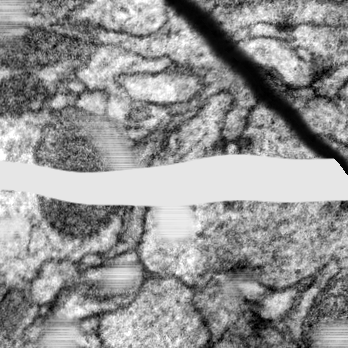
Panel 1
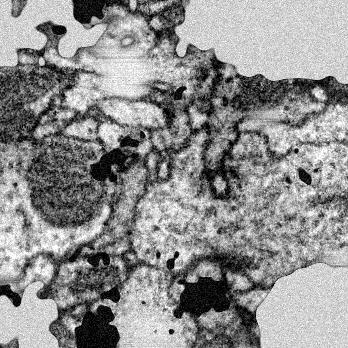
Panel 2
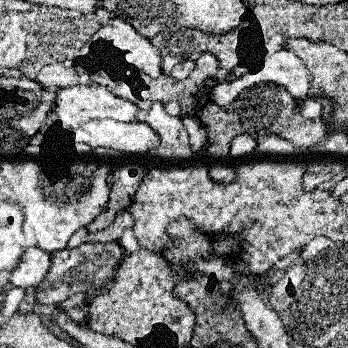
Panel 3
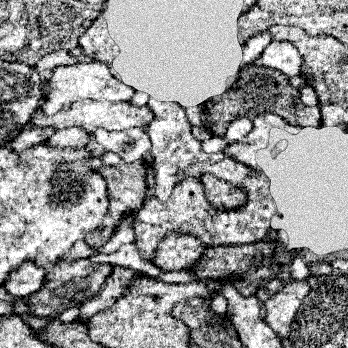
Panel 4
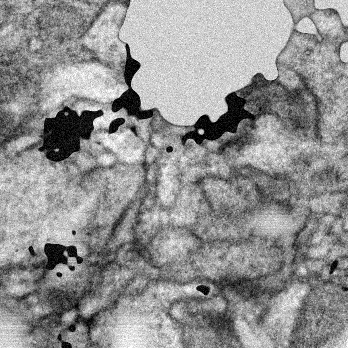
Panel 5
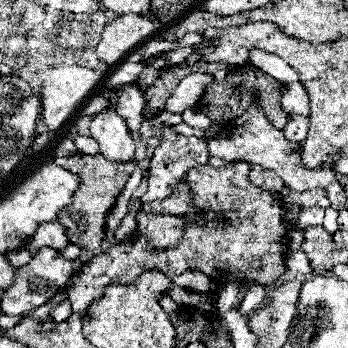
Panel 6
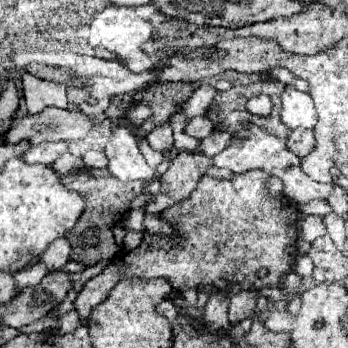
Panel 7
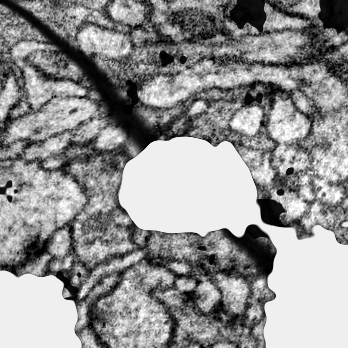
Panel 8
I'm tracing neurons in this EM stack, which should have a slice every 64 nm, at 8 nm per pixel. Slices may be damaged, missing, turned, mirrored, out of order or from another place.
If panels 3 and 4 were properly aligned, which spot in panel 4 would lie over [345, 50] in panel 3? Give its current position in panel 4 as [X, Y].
[345, 37]

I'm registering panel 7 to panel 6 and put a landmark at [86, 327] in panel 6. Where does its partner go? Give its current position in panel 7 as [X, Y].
[92, 334]

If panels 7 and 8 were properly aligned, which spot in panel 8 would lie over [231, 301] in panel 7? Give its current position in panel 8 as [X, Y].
[251, 281]

